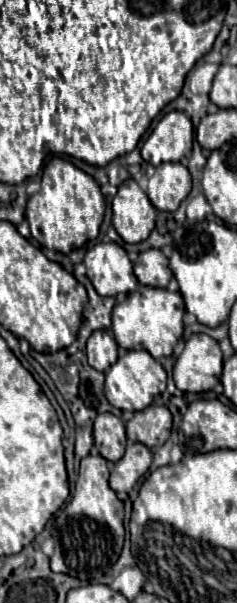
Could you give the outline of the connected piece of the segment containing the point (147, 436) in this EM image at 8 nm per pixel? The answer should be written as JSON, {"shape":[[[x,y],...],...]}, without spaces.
{"shape":[[[150,404],[142,412],[134,412],[134,418],[126,422],[126,436],[134,442],[142,442],[148,448],[162,446],[172,430],[172,414],[166,406]]]}

